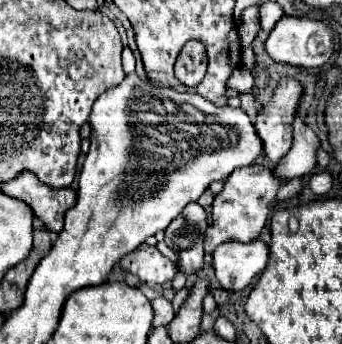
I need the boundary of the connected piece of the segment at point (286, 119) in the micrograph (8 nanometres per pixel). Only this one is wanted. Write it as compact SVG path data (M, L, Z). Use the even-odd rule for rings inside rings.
M283 78L275 96L257 116L255 128L263 142L263 154L271 162L279 162L293 144L293 118L301 100L303 88L293 78Z

